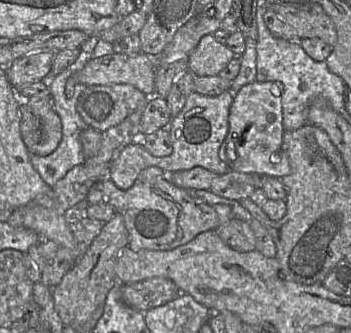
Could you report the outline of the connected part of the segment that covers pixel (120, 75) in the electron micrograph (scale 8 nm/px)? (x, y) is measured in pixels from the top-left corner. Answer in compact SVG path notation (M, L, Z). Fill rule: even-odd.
M140 52L134 55L112 54L90 60L85 67L68 79L66 84L66 94L68 97L73 96L74 86L76 83L85 86L108 86L117 84L131 85L146 96L155 95L155 59L147 54Z

